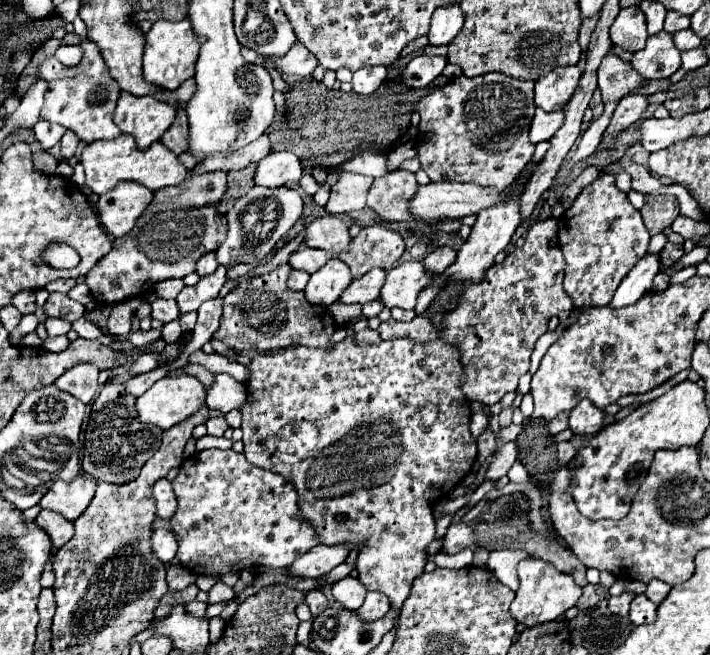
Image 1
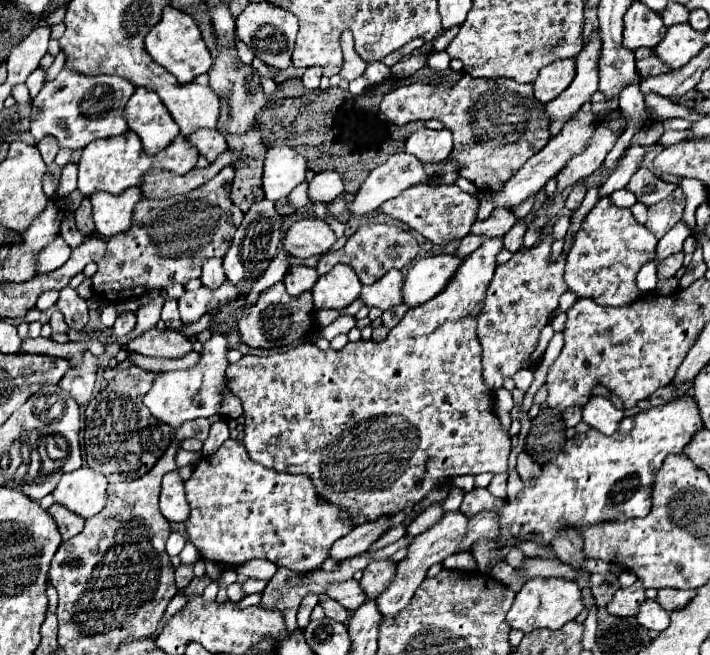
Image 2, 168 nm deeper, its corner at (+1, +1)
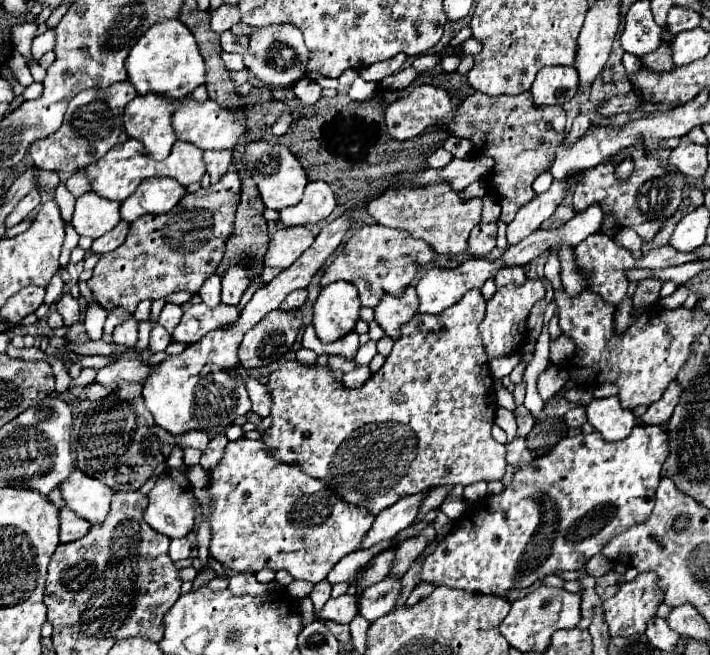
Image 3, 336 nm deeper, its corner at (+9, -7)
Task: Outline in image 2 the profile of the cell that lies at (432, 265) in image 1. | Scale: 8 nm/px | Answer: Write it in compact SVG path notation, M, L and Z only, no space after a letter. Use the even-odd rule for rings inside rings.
M466 236L466 238L462 238L460 240L460 246L456 248L456 252L454 252L454 256L458 256L458 258L466 258L470 252L474 252L478 246L482 244L482 238L480 236Z

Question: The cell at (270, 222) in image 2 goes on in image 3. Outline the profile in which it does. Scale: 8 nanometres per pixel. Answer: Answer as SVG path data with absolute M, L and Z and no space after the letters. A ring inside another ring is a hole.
M240 260L234 268L230 268L222 278L222 302L228 306L238 306L244 290L248 288L248 266Z

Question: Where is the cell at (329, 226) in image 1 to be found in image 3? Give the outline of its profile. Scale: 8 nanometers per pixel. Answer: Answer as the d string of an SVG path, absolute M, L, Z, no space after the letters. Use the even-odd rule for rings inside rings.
M306 226L282 228L274 232L268 242L264 266L278 266L286 270L304 250L312 246L312 242L314 242L314 234Z

